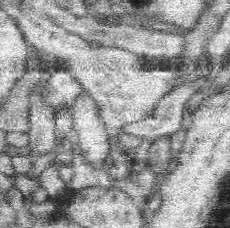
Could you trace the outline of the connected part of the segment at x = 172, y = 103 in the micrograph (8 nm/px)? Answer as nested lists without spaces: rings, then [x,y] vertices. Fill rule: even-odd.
[[[208,77],[198,79],[199,81],[172,89],[155,105],[156,113],[152,117],[142,117],[140,120],[124,124],[122,132],[148,142],[158,141],[176,133],[181,129],[182,114],[185,112],[186,103],[194,93],[199,92],[207,79]]]

